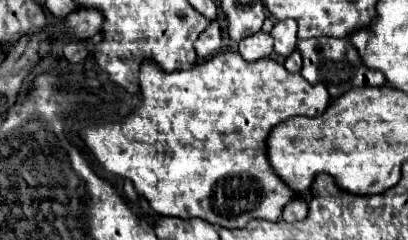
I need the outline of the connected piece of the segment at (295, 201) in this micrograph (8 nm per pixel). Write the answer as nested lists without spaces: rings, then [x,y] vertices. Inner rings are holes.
[[[294,196],[282,212],[282,220],[284,222],[296,222],[296,220],[304,220],[308,214],[308,202],[304,196]]]

